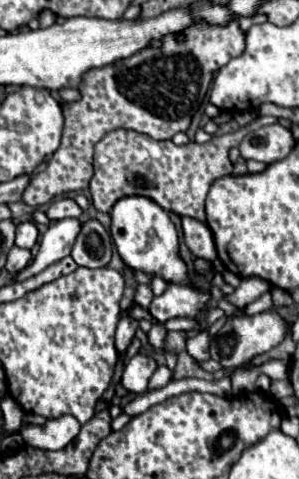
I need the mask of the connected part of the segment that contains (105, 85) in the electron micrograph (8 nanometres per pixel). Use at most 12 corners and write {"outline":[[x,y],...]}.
{"outline":[[193,25],[183,43],[93,69],[47,169],[43,205],[87,189],[93,147],[123,127],[163,141],[189,129],[245,33]]}

